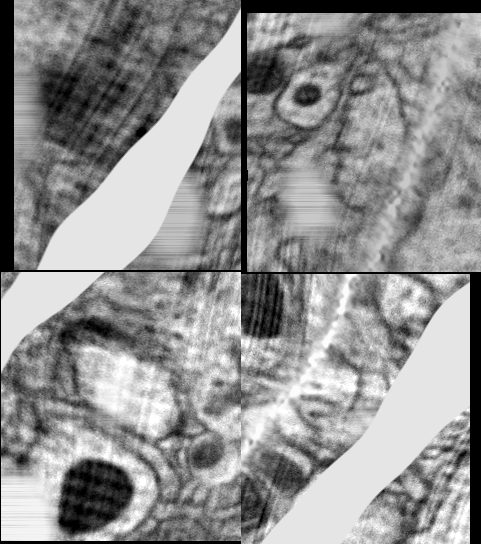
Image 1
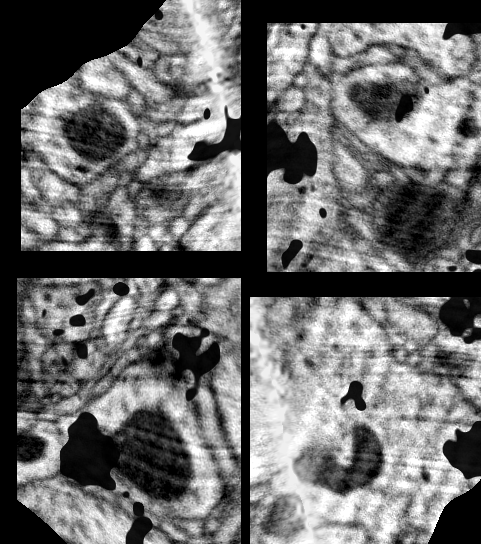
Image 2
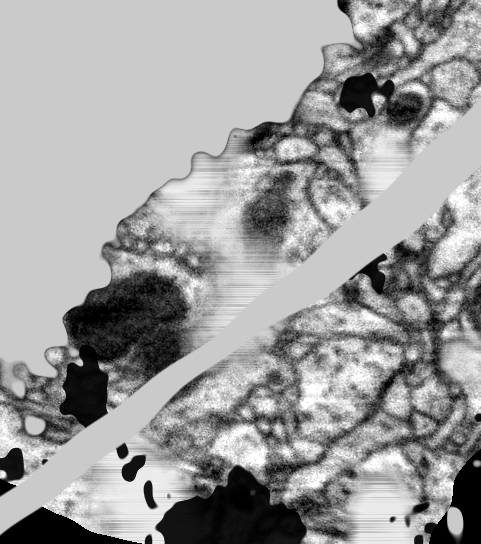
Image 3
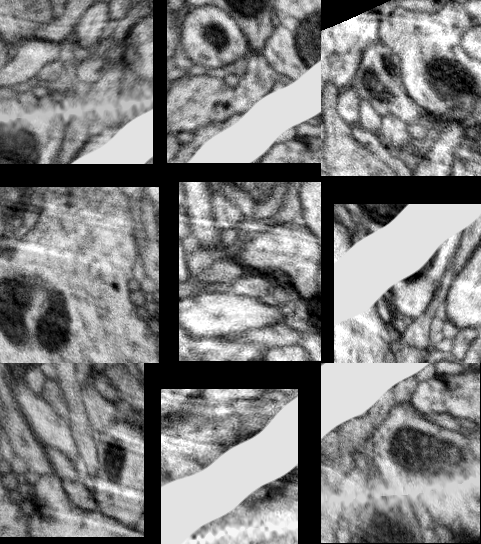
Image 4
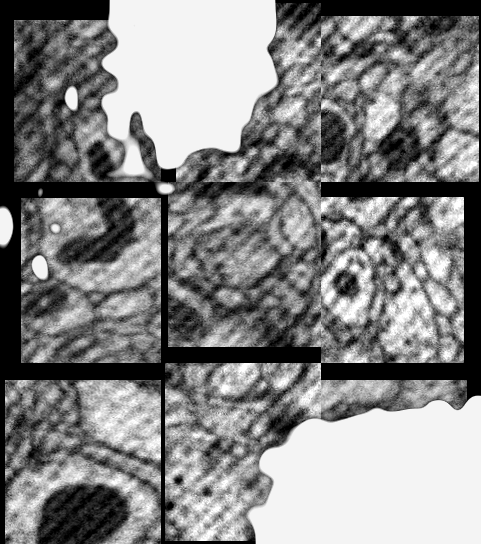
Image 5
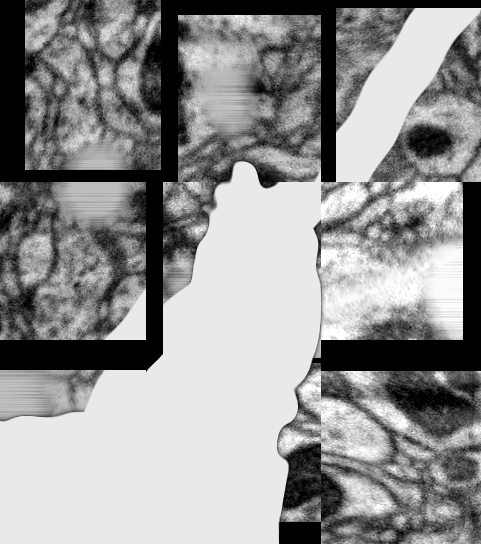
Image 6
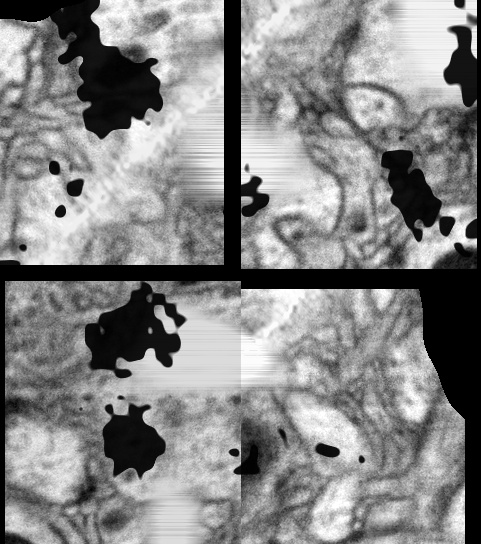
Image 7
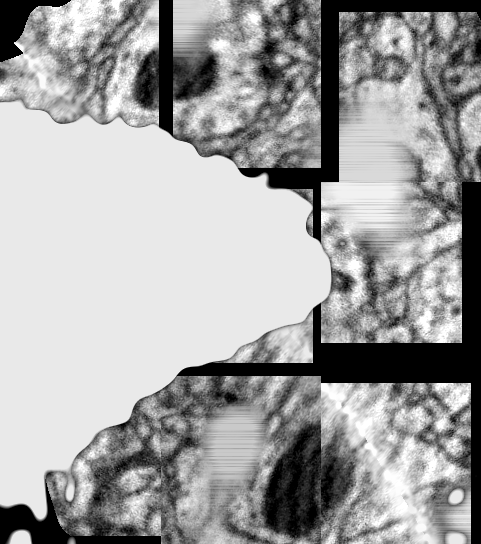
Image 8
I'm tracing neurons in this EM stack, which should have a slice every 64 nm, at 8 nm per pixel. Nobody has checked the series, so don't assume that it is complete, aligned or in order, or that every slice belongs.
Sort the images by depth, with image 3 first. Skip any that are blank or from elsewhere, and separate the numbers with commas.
3, 8, 7, 1, 5, 2, 4, 6

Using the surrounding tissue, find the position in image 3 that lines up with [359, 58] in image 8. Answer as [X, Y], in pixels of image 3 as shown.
[460, 87]

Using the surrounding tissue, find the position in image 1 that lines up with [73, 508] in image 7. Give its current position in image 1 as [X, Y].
[165, 441]

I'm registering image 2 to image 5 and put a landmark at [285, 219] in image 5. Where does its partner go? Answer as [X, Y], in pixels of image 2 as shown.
[114, 304]

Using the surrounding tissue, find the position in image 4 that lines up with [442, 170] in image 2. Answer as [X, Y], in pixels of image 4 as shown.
[438, 518]

